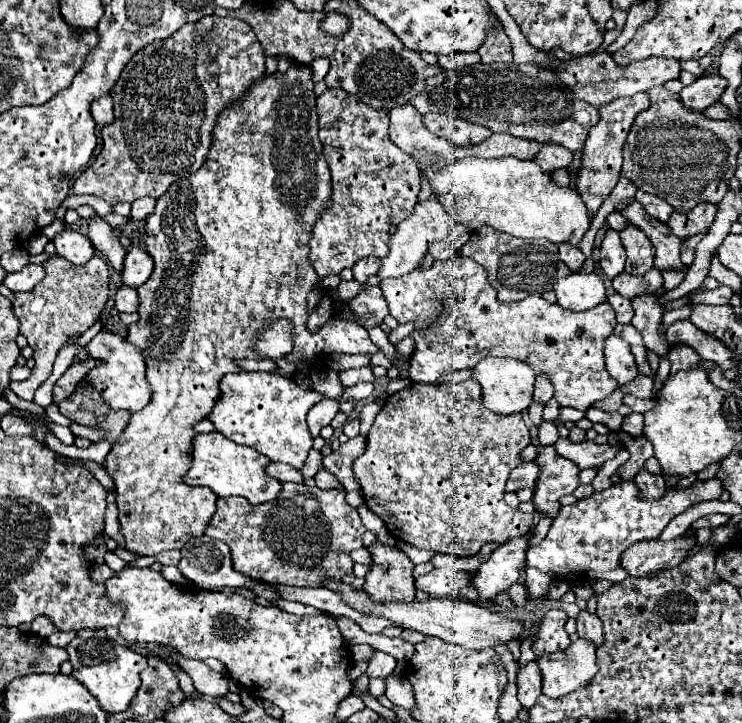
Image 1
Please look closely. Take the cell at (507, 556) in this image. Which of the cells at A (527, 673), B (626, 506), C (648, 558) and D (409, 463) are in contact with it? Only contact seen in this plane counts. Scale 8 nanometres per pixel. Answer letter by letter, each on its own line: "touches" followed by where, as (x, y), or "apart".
A: apart
B: touches (525, 556)
C: apart
D: touches (515, 537)

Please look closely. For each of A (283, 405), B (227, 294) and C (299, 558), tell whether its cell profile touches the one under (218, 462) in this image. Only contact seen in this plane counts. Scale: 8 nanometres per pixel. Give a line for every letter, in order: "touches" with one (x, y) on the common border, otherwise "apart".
A: touches (244, 445)
B: touches (189, 468)
C: touches (251, 503)

